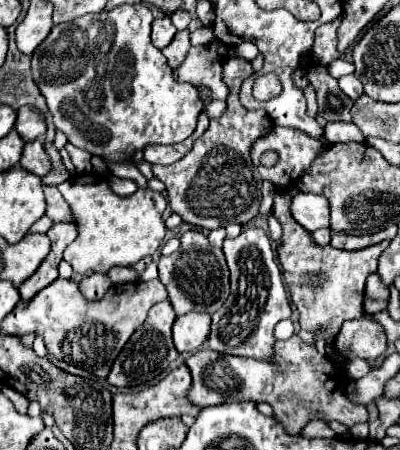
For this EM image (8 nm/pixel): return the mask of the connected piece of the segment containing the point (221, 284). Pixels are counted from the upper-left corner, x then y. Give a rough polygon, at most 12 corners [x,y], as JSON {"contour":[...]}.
{"contour":[[203,231],[161,257],[177,315],[215,313],[229,295],[221,249]]}

